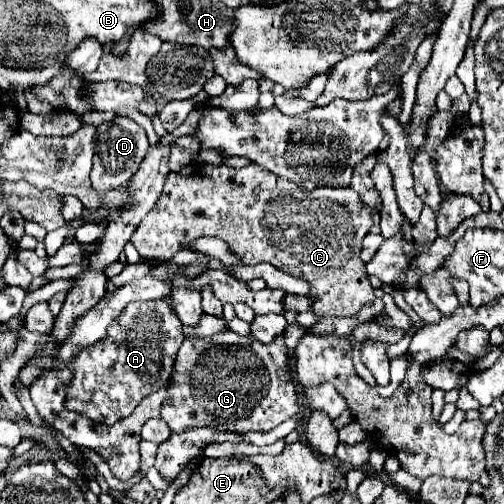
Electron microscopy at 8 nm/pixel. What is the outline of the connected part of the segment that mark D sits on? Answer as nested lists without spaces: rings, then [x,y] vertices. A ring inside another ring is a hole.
[[[113,117],[107,123],[97,125],[95,131],[95,157],[93,157],[93,189],[101,189],[101,193],[113,191],[129,183],[129,179],[139,169],[139,163],[145,159],[149,141],[147,133],[127,117]]]

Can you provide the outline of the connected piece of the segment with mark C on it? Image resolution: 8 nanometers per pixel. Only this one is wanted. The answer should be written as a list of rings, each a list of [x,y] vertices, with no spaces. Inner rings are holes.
[[[189,163],[177,173],[169,173],[161,191],[161,197],[153,205],[153,209],[147,213],[147,217],[141,221],[141,225],[133,231],[131,243],[141,253],[141,257],[147,259],[171,259],[179,251],[183,251],[187,243],[209,235],[223,239],[229,243],[231,251],[235,251],[245,265],[257,265],[257,263],[271,263],[273,267],[305,279],[311,283],[311,295],[317,297],[317,303],[313,307],[315,313],[325,317],[353,317],[363,305],[369,305],[375,301],[373,287],[369,283],[369,275],[365,271],[365,263],[359,259],[361,241],[365,237],[365,231],[359,227],[345,227],[345,231],[323,231],[323,225],[307,225],[305,229],[299,225],[289,225],[285,221],[277,227],[275,217],[275,197],[279,197],[279,183],[267,181],[261,189],[261,175],[271,175],[269,171],[261,171],[259,165],[251,163],[243,169],[229,169],[225,165],[205,165],[205,163]]]

